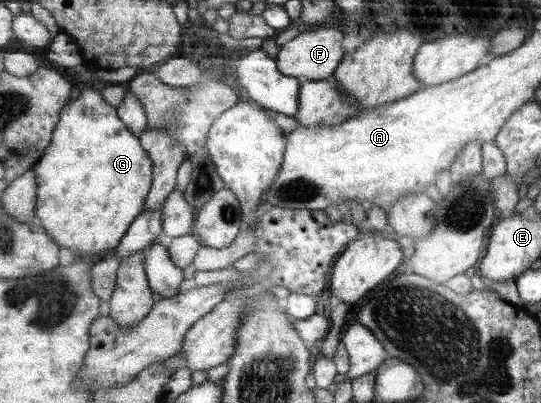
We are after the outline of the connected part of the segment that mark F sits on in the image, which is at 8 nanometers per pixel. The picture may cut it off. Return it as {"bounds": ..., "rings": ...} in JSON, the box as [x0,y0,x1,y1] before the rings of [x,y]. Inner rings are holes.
{"bounds":[278,28,345,80],"rings":[[[319,28],[316,31],[301,31],[301,34],[285,43],[278,55],[278,67],[283,74],[289,76],[296,76],[301,78],[304,76],[307,80],[328,80],[332,79],[336,73],[337,68],[341,65],[345,55],[343,54],[343,40],[345,40],[345,34],[335,30],[335,28]]]}

